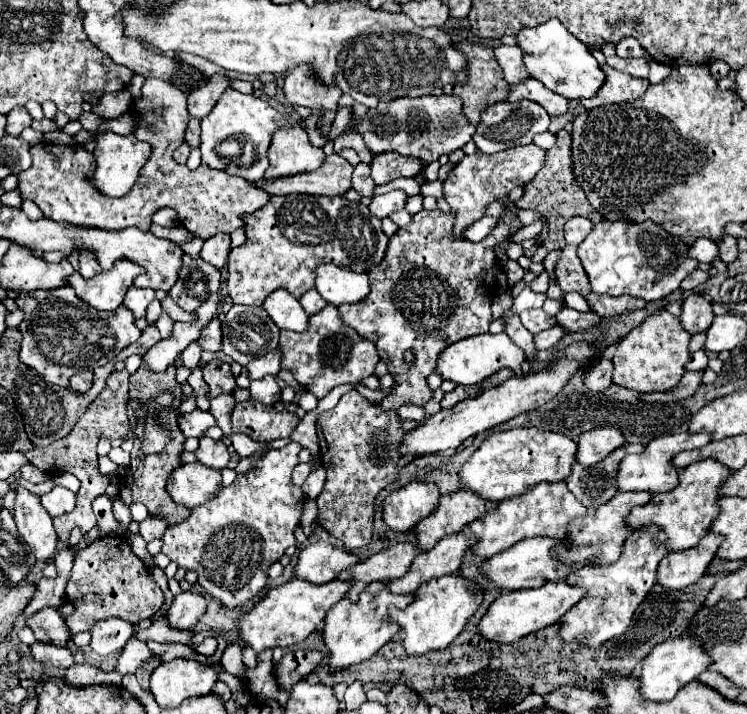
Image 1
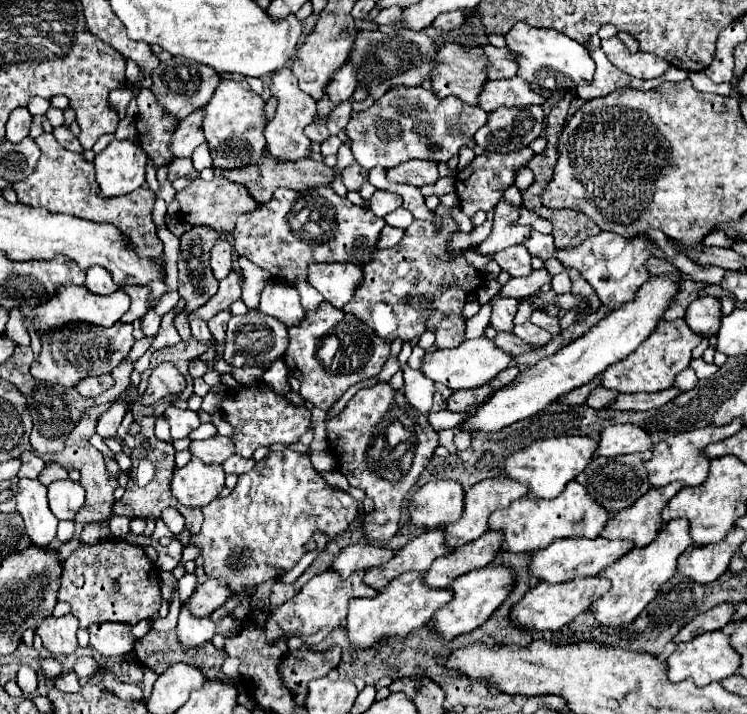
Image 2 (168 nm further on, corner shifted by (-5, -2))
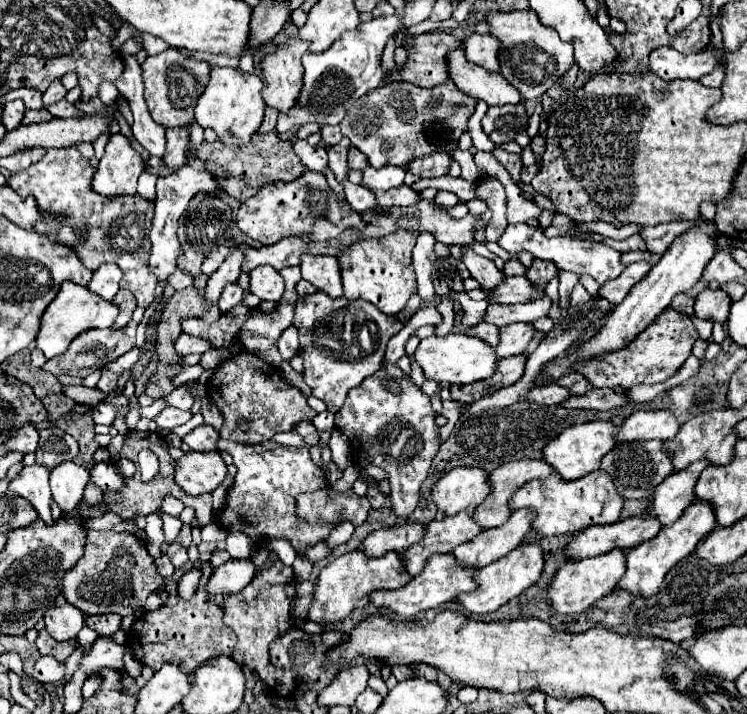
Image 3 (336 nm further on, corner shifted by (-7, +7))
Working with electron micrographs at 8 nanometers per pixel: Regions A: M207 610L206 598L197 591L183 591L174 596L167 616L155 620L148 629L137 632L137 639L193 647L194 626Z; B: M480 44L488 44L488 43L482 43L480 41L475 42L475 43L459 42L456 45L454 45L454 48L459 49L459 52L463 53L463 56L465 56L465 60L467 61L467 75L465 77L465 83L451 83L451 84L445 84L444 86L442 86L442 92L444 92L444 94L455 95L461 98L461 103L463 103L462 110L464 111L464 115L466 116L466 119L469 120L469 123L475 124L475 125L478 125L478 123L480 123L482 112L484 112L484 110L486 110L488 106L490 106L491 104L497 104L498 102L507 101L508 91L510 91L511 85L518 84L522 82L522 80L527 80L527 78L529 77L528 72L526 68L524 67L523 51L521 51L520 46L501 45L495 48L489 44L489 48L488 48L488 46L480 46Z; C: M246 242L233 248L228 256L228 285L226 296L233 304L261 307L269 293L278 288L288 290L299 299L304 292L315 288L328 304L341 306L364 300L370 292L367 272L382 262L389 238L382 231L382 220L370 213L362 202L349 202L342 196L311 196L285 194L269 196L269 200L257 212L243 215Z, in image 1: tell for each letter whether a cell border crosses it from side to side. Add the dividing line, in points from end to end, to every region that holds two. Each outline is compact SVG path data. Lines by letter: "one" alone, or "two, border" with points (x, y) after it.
A: two, border (165, 616), (173, 627), (192, 630)
B: two, border (493, 47), (493, 55), (501, 74), (510, 85)
C: two, border (366, 273), (354, 271), (331, 262), (321, 263), (314, 271), (315, 287)

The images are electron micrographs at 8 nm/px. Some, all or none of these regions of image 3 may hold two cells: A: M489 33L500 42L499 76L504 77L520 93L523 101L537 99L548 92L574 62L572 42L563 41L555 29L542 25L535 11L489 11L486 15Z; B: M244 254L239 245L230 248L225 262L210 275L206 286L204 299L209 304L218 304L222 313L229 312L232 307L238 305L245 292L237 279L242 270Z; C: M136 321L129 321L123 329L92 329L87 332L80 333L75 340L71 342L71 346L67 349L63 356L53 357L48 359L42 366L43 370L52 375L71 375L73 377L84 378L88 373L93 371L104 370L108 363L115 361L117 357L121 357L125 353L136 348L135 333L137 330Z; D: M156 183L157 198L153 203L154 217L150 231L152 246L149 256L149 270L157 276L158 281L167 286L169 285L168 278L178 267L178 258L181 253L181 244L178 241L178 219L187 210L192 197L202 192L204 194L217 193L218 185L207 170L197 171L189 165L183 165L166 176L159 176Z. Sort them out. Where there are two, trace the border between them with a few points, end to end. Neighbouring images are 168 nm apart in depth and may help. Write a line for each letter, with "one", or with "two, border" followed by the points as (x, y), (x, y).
A: one
B: two, border (236, 282), (228, 281), (222, 287), (219, 291), (218, 303)
C: one
D: one

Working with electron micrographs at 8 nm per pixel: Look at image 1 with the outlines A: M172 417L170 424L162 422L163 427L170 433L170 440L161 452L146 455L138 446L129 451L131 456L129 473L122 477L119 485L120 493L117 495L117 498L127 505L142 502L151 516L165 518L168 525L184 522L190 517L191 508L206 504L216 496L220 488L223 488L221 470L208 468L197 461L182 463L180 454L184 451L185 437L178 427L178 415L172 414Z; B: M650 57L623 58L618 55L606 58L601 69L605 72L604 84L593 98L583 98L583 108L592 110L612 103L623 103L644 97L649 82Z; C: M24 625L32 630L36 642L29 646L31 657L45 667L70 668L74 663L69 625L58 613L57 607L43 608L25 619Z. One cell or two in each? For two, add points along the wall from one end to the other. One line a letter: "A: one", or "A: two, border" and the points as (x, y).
A: two, border (182, 464), (168, 476), (165, 489), (178, 504), (190, 508)
B: two, border (605, 64), (607, 63), (617, 71), (648, 79)
C: two, border (36, 641), (52, 643), (58, 646), (69, 646)

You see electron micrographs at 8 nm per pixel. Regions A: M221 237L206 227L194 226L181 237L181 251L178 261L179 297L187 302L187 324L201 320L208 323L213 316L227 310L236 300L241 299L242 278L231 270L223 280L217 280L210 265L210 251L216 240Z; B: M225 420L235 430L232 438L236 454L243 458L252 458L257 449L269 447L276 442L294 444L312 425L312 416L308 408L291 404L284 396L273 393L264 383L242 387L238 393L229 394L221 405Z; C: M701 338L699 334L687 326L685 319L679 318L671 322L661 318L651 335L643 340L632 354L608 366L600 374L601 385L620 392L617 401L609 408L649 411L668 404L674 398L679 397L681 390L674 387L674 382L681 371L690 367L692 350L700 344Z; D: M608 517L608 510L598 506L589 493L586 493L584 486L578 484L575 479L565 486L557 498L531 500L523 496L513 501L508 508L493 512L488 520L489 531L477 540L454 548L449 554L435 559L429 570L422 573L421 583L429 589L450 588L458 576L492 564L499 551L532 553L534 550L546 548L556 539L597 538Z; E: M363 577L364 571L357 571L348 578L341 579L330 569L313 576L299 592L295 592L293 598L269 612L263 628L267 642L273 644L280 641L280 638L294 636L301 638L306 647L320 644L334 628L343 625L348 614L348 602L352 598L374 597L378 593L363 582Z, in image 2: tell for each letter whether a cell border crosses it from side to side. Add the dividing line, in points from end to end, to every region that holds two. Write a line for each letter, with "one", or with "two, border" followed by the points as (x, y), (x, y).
A: two, border (219, 280), (216, 292), (207, 301), (188, 313)
B: one
C: two, border (673, 387), (656, 392), (620, 393)
D: two, border (489, 531), (498, 531), (501, 534), (500, 550)
E: one

